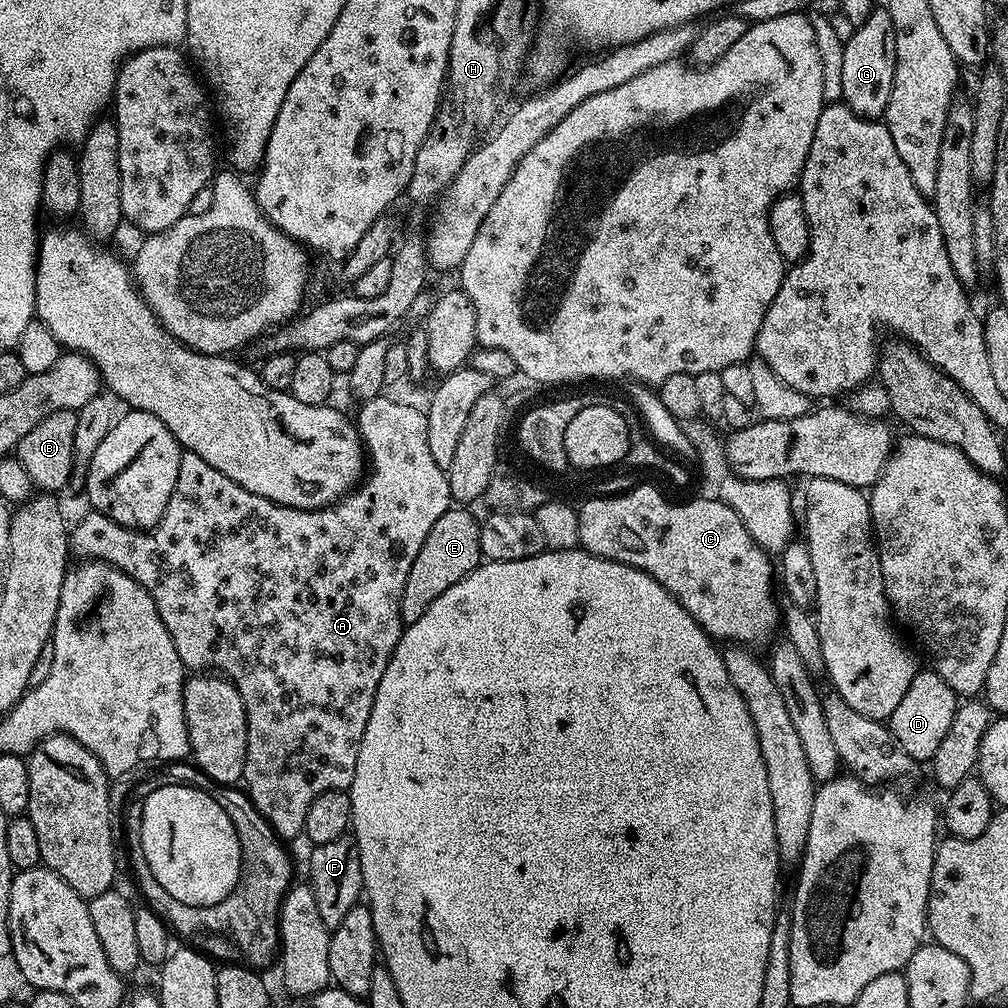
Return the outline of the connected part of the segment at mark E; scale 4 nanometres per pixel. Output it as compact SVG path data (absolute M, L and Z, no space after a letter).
M464 506L449 508L442 518L438 518L438 522L434 522L430 534L426 534L426 542L422 542L422 550L418 550L418 558L414 558L410 574L406 574L406 586L402 586L400 619L405 625L418 622L434 598L446 594L450 586L462 582L462 578L480 567L480 520L472 517L468 511Z

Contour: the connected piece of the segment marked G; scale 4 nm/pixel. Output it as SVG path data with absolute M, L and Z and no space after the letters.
M873 7L870 18L856 25L854 34L844 41L842 50L842 100L850 110L868 120L880 120L890 102L890 90L894 90L894 66L896 65L896 35L894 18L887 7Z

